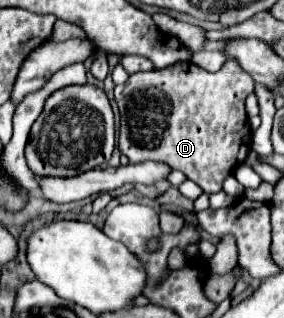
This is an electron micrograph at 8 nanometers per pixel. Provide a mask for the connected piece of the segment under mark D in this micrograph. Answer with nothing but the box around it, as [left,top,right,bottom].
[115,60,255,194]

